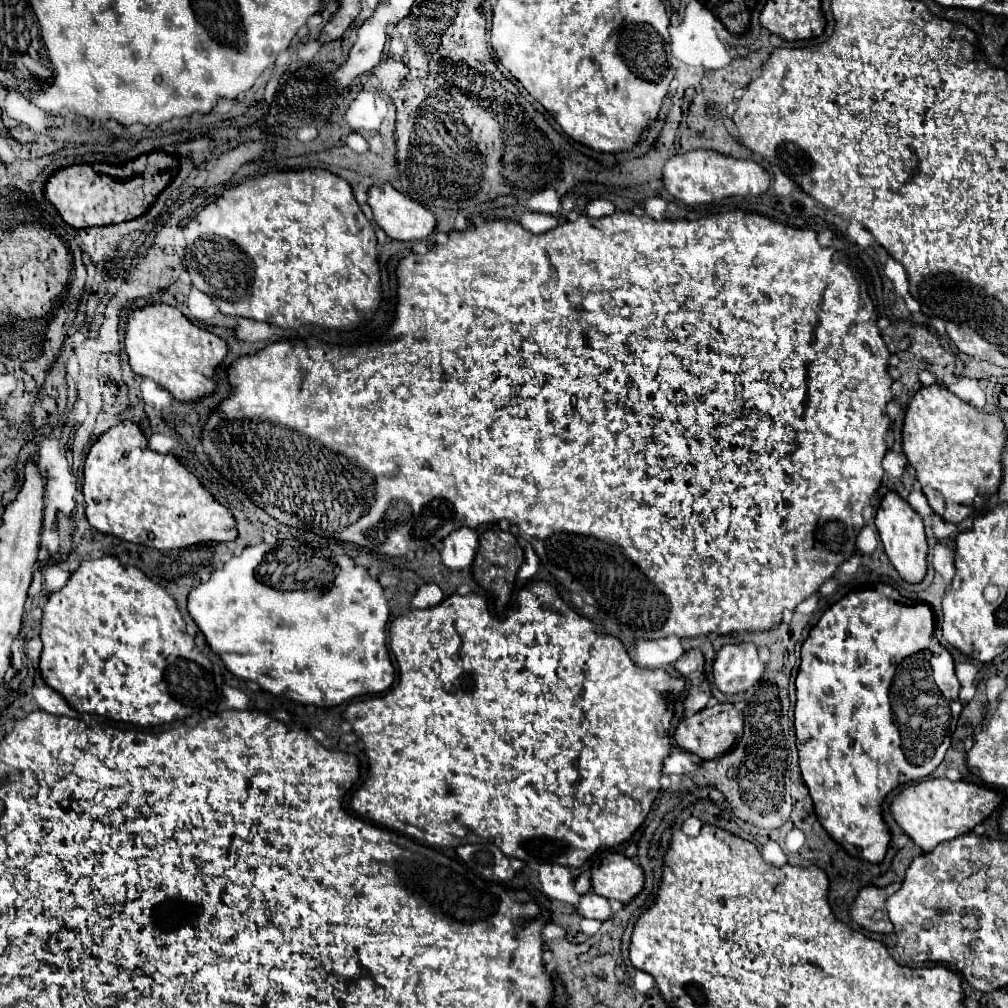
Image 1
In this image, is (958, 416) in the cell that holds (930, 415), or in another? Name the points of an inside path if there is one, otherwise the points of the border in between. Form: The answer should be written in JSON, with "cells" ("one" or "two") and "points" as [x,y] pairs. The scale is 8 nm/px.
{"cells":"one","points":[[944,417]]}

